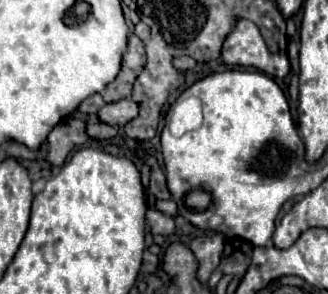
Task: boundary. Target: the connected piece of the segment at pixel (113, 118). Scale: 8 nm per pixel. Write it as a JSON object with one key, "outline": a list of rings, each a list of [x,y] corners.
{"outline":[[[120,99],[116,103],[106,103],[98,109],[98,119],[108,125],[124,125],[138,115],[138,105],[132,99]]]}

